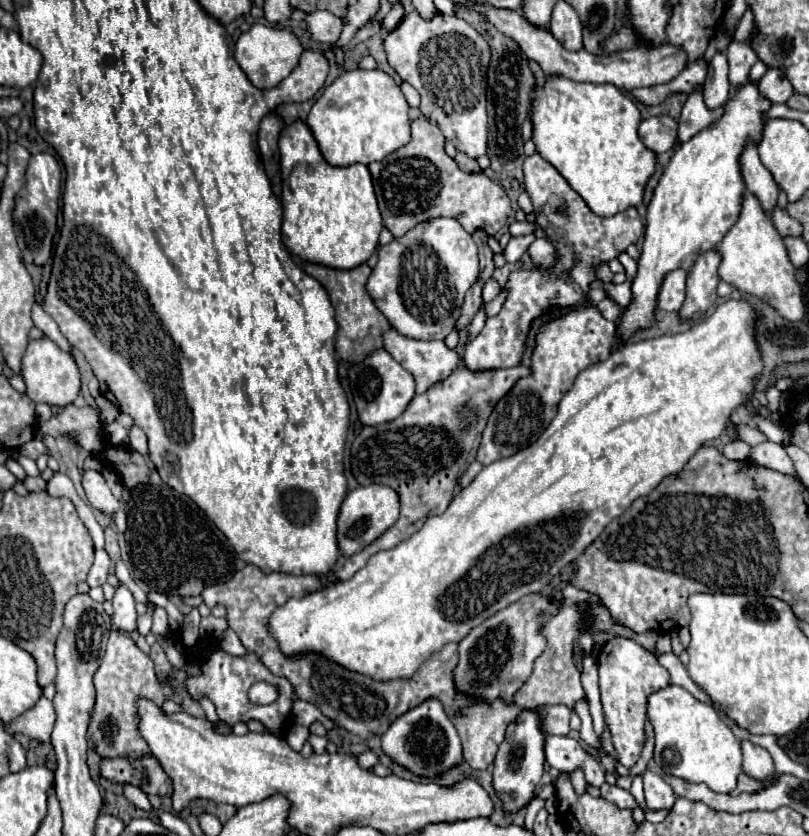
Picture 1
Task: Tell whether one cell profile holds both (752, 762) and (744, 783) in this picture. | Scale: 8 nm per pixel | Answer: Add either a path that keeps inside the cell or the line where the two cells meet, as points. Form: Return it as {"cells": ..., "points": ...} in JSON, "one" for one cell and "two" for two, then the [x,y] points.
{"cells":"two","points":[[742,771],[745,774],[747,774],[747,776],[750,776],[755,780],[759,780],[759,782],[764,782],[765,780],[771,778]]}

